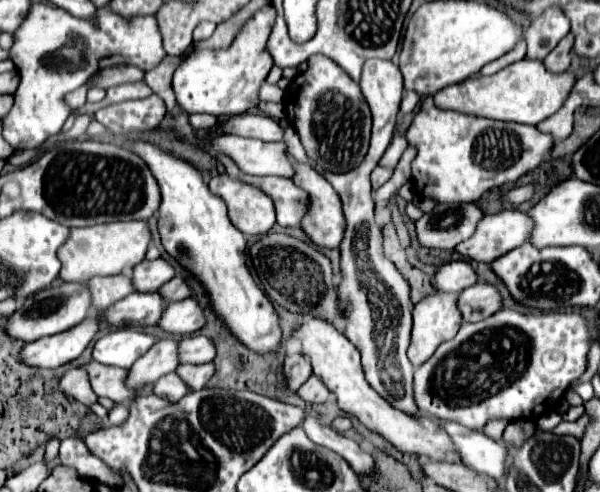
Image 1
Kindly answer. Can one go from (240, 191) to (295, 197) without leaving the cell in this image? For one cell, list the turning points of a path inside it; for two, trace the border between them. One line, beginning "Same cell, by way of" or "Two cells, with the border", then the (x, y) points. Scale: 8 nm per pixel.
Two cells, with the border (226, 172), (230, 176), (248, 181), (250, 184), (255, 184), (264, 189), (264, 192), (267, 192), (268, 196), (271, 196), (274, 201), (276, 220)

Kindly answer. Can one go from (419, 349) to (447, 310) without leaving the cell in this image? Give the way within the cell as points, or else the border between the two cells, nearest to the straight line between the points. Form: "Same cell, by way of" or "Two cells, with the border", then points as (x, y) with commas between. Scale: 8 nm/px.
Same cell, by way of (434, 327)

